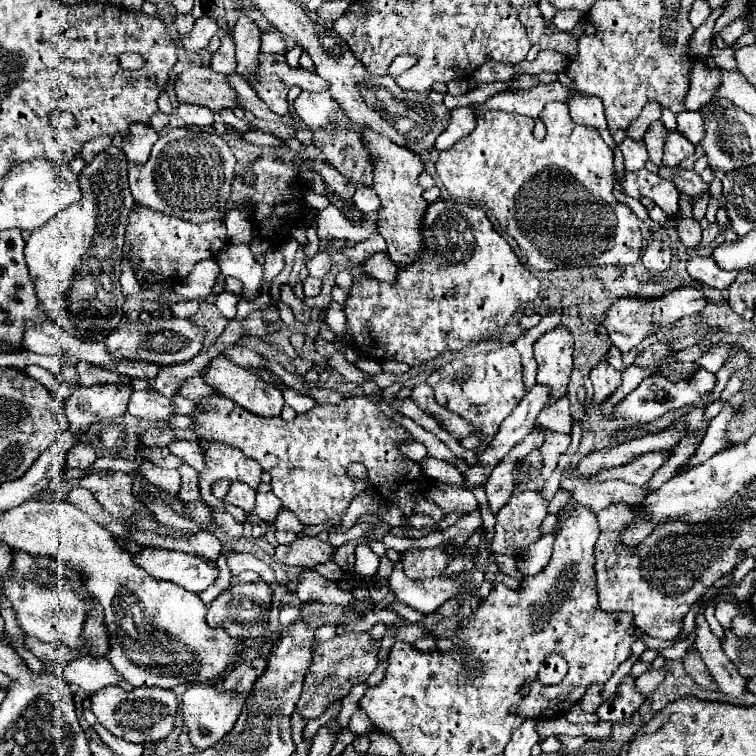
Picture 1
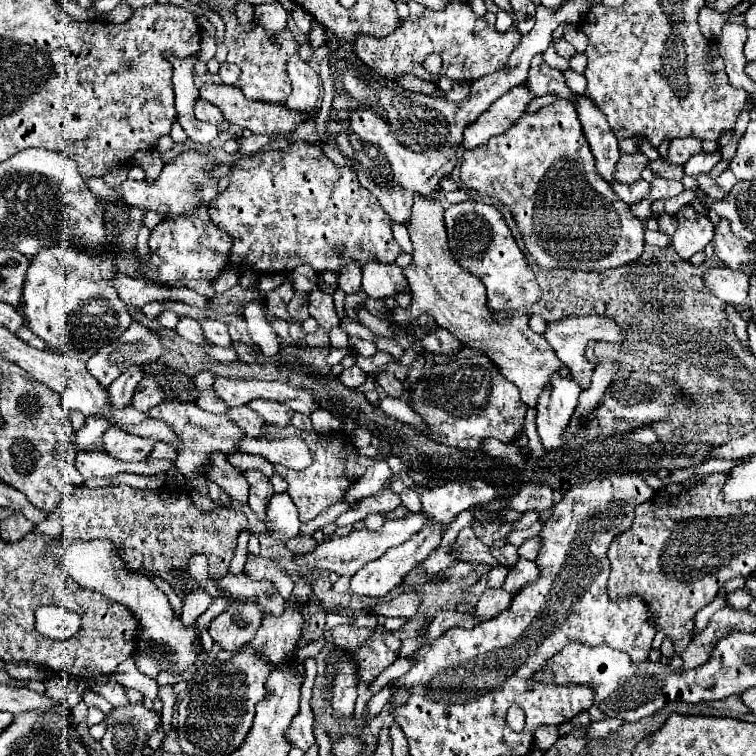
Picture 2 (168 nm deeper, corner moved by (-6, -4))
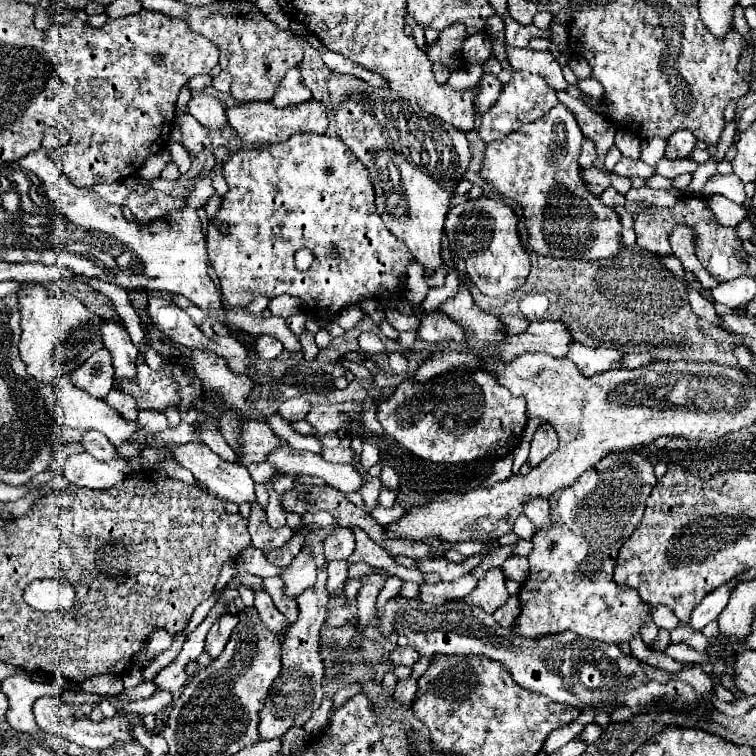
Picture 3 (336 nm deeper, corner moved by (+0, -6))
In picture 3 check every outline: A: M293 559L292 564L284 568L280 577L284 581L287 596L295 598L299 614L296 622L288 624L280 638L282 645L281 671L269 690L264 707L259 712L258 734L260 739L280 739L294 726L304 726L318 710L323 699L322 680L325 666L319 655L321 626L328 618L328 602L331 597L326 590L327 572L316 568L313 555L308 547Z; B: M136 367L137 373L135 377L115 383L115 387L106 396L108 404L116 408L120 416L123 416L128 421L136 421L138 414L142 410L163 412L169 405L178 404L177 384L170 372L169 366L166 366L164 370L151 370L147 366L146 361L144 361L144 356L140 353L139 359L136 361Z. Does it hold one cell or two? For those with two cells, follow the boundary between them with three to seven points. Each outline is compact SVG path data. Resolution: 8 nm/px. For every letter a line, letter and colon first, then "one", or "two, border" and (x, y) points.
A: two, border (317, 569), (316, 580), (313, 585), (302, 591), (295, 599)
B: two, border (115, 387), (117, 386), (126, 393), (129, 393), (135, 399), (136, 405), (140, 410)

